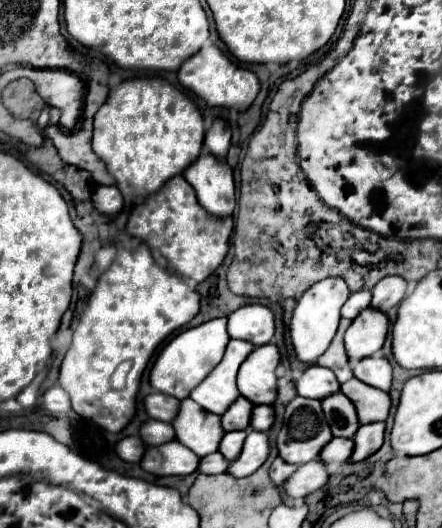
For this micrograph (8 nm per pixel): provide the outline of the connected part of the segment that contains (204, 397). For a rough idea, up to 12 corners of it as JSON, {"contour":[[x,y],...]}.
{"contour":[[230,340],[190,398],[224,414],[240,398],[238,368],[256,346]]}

